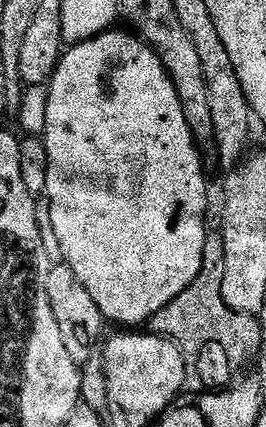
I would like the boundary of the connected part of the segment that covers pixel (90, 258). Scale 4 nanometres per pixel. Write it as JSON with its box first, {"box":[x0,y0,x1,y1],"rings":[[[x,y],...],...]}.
{"box":[43,28,210,328],"rings":[[[113,28],[104,34],[94,36],[85,42],[77,42],[69,45],[65,49],[56,71],[52,73],[52,81],[47,83],[48,103],[46,104],[46,128],[43,132],[44,147],[46,148],[46,156],[48,157],[48,189],[46,191],[46,199],[50,204],[51,223],[54,226],[54,236],[58,236],[59,247],[64,257],[63,265],[68,266],[74,272],[74,276],[78,276],[78,280],[82,283],[82,288],[86,288],[86,292],[90,292],[90,296],[94,300],[94,304],[98,304],[98,308],[104,313],[105,319],[109,323],[121,322],[121,327],[136,328],[139,322],[147,323],[159,312],[170,305],[179,294],[186,292],[186,288],[190,288],[190,284],[194,284],[194,280],[198,276],[198,272],[202,268],[202,260],[204,259],[204,245],[210,233],[209,227],[204,227],[204,213],[208,210],[208,182],[204,179],[204,162],[200,159],[202,153],[201,147],[198,145],[195,136],[192,134],[190,124],[186,120],[186,112],[182,112],[182,102],[178,100],[178,92],[174,88],[174,84],[170,80],[170,76],[166,72],[166,68],[162,64],[162,60],[156,55],[156,51],[151,50],[148,43],[135,33],[129,32],[127,29]]]}

